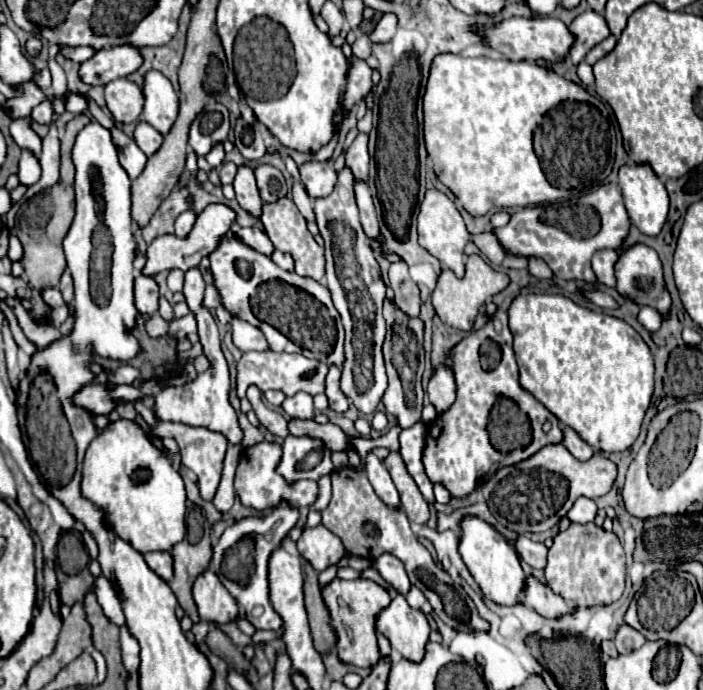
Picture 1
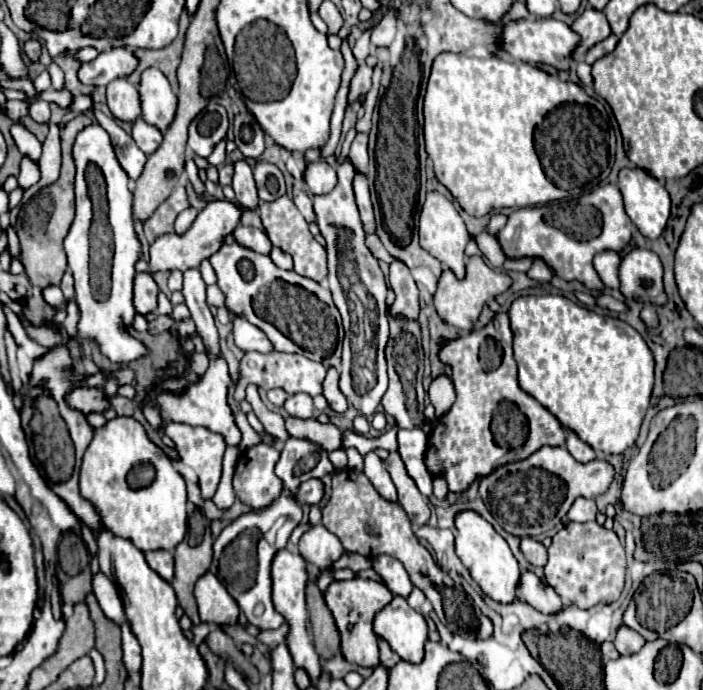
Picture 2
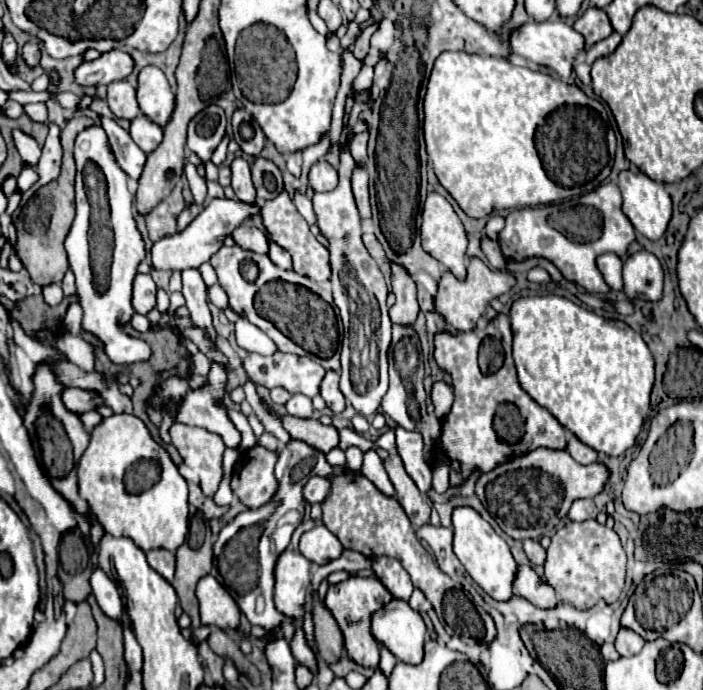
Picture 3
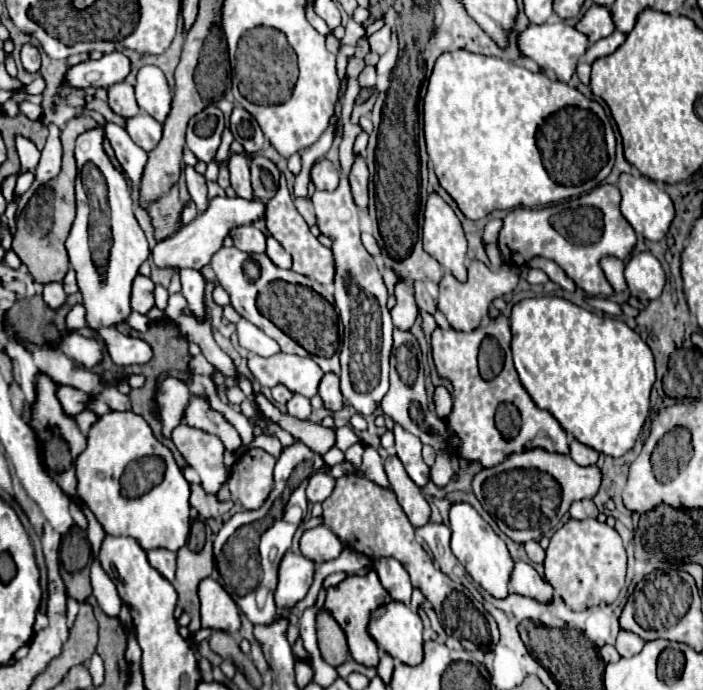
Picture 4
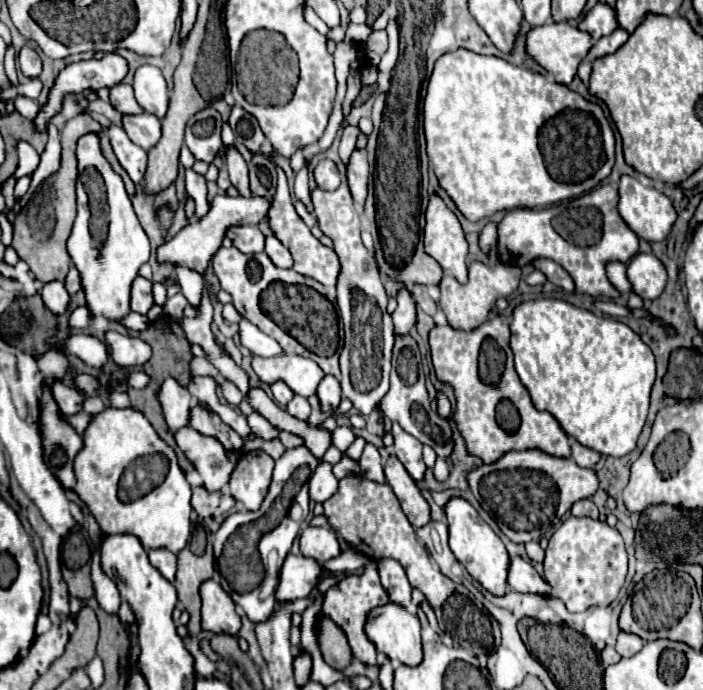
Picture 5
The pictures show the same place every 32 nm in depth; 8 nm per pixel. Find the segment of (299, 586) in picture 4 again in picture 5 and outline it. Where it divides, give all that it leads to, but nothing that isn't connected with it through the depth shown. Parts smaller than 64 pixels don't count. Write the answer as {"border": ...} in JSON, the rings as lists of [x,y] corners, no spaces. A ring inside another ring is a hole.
{"border":[[[288,554],[284,560],[282,572],[280,572],[280,584],[276,588],[276,600],[296,600],[296,598],[306,598],[322,578],[334,576],[328,572],[322,564],[318,564],[312,558],[306,556],[294,556]]]}

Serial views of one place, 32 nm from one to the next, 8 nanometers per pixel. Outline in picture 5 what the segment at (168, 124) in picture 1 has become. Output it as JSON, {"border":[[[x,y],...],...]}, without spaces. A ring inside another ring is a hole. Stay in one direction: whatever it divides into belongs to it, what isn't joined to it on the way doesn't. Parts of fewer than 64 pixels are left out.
{"border":[[[140,66],[134,72],[134,94],[146,112],[164,118],[168,110],[168,88],[156,66]]]}

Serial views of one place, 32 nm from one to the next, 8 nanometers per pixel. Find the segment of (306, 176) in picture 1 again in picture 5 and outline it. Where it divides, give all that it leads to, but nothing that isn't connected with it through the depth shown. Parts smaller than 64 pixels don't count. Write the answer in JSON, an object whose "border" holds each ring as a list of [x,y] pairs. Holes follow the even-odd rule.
{"border":[[[322,160],[318,166],[316,166],[316,184],[324,190],[336,190],[342,182],[340,178],[340,172],[338,172],[338,166],[332,162],[332,160]]]}

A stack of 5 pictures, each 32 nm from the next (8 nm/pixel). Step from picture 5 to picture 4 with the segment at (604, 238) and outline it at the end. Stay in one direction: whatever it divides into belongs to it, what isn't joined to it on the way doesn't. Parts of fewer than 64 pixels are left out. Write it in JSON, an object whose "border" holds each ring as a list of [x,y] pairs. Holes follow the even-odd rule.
{"border":[[[602,184],[598,188],[594,188],[592,192],[580,196],[580,198],[570,198],[564,200],[560,204],[552,204],[546,208],[518,208],[506,214],[506,218],[502,220],[502,230],[498,236],[498,248],[502,254],[502,260],[506,264],[516,264],[516,266],[524,266],[532,256],[542,256],[542,258],[550,258],[554,260],[572,280],[574,284],[584,290],[588,296],[614,296],[612,286],[608,284],[604,270],[600,268],[600,260],[606,256],[618,258],[618,260],[626,260],[634,248],[636,248],[636,234],[632,230],[632,226],[624,220],[624,216],[620,214],[620,192],[616,186],[612,184]]]}

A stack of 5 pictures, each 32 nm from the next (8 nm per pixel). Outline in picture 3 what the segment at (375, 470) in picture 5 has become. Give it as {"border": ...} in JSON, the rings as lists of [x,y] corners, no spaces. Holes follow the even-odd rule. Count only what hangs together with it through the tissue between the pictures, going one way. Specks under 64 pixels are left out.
{"border":[[[370,448],[368,452],[364,452],[364,464],[362,464],[362,474],[372,480],[372,484],[376,484],[384,494],[394,494],[392,482],[388,480],[388,474],[384,470],[382,458],[376,454],[374,448]]]}

